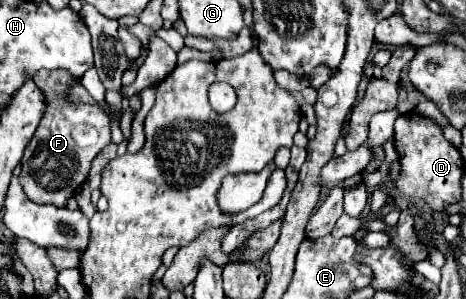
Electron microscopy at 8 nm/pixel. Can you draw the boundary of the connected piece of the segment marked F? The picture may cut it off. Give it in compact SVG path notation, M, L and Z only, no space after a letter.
M40 70L34 76L34 82L42 92L46 92L48 110L34 138L24 150L20 184L32 202L64 208L66 202L86 182L94 156L110 144L110 118L98 106L82 102L72 104L64 100L64 94L68 94L66 90L72 84L78 84L78 78L66 70Z

